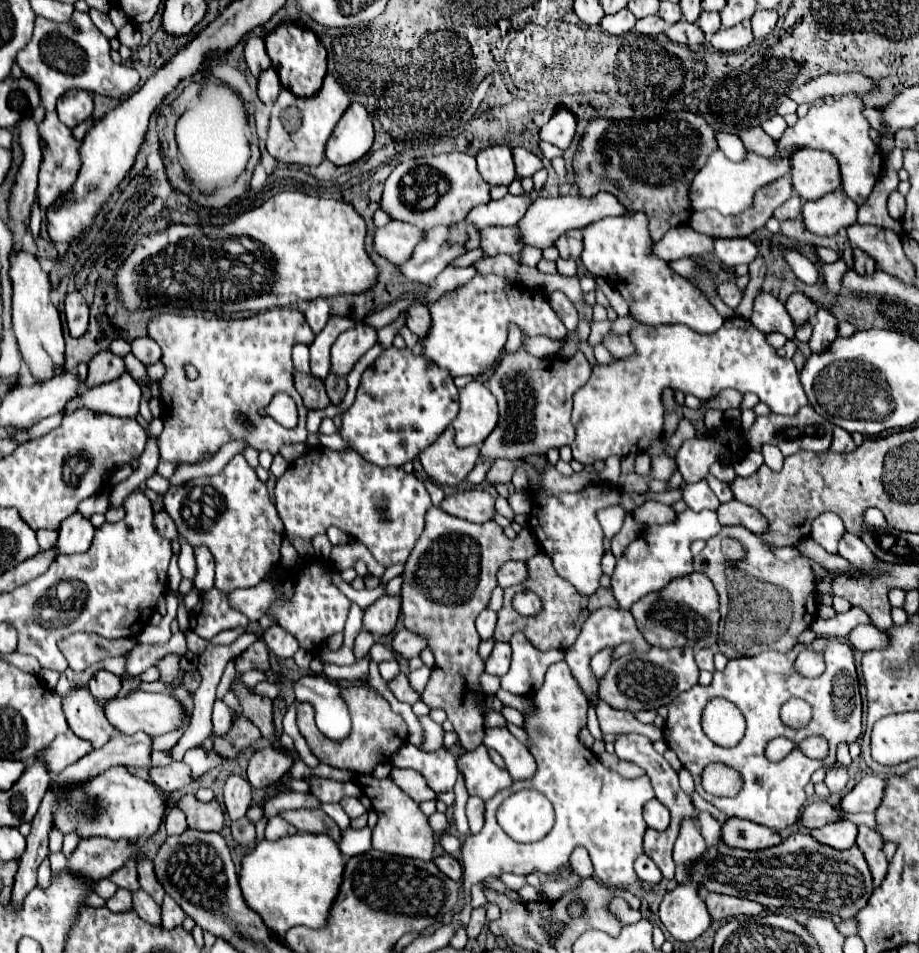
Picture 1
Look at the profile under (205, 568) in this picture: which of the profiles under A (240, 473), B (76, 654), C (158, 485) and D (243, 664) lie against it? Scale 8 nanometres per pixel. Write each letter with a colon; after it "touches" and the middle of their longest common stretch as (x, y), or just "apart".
A: touches (213, 560)
B: apart
C: apart
D: apart

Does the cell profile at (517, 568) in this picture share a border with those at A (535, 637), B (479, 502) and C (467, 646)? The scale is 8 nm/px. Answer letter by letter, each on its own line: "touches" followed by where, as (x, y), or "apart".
A: touches (524, 580)
B: apart
C: touches (502, 565)

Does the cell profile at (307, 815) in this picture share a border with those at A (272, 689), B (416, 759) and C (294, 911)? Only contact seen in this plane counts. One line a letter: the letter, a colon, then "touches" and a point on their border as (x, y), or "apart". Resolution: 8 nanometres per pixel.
A: apart
B: apart
C: touches (320, 831)

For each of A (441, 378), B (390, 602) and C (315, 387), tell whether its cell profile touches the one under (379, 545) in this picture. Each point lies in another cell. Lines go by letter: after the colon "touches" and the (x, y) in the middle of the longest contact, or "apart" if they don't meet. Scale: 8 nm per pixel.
A: touches (370, 461)
B: apart
C: apart

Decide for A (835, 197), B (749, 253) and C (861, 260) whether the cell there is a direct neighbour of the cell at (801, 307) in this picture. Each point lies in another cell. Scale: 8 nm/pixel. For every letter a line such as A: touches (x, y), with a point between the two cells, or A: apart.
A: apart
B: apart
C: apart

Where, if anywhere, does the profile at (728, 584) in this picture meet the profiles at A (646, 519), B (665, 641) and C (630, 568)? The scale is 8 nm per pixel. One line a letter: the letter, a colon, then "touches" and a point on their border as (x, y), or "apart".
A: apart
B: touches (717, 600)
C: touches (714, 535)

